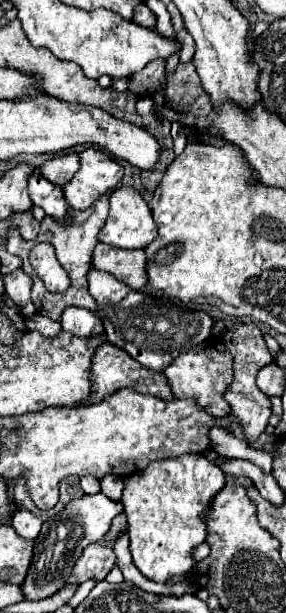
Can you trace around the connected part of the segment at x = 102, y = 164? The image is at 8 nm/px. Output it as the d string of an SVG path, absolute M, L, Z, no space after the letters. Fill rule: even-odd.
M86 148L80 152L80 160L80 170L62 188L68 204L74 210L90 208L100 196L110 194L124 176L124 168L98 148Z

